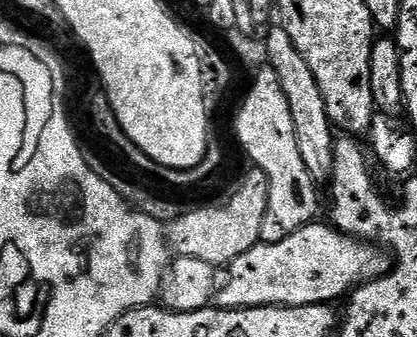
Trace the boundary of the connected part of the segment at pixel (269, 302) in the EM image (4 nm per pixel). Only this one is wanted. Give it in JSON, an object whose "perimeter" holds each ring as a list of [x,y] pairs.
{"perimeter":[[[314,220],[299,228],[299,232],[291,232],[287,240],[261,242],[243,252],[243,256],[236,258],[228,267],[229,279],[220,283],[216,305],[223,310],[246,310],[256,306],[310,306],[320,302],[333,304],[336,298],[344,299],[354,288],[365,282],[374,282],[389,273],[391,258],[380,245],[342,234],[332,225],[322,222]]]}

